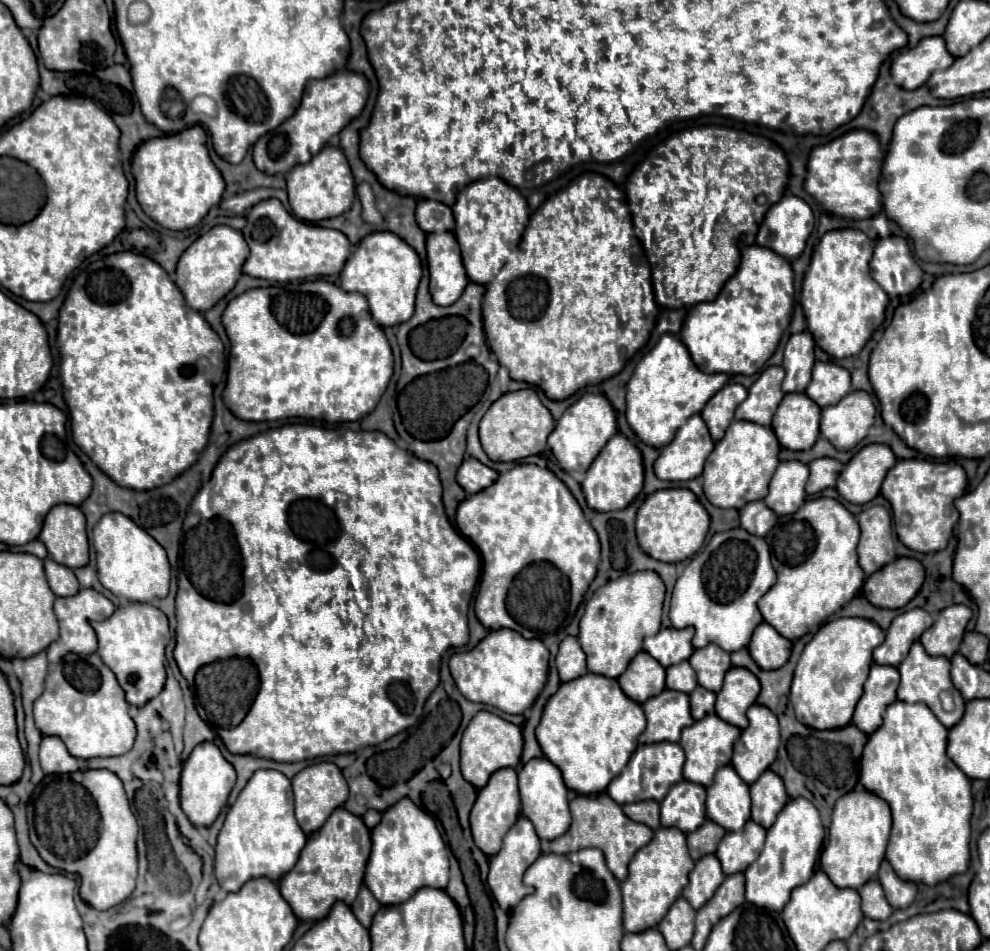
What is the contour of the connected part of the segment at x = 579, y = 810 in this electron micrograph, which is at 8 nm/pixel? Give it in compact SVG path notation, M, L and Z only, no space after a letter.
M606 790L600 794L594 794L594 796L572 798L570 800L570 812L572 812L572 824L570 824L568 832L550 842L550 852L568 854L568 852L580 850L580 848L588 848L588 846L600 848L604 852L608 870L622 882L628 874L630 858L636 854L636 850L640 850L642 846L646 846L646 842L650 842L654 832L646 824L638 824L638 822L630 820L622 812L622 806L616 804L608 796Z

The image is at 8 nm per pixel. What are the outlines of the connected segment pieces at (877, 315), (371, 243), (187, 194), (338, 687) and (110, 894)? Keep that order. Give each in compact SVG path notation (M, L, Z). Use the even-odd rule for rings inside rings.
M846 228L846 230L830 230L822 236L820 244L816 246L810 266L804 274L804 284L802 284L802 308L806 314L808 330L814 334L816 344L826 350L834 358L846 358L858 354L872 332L884 322L884 312L888 304L888 294L878 286L876 280L870 276L870 258L872 258L872 248L874 240L870 240L862 230Z
M372 232L360 240L356 252L340 272L340 286L346 292L360 292L368 298L372 318L380 326L396 326L414 314L414 298L422 278L422 264L410 244L394 232Z
M190 126L170 136L146 140L134 152L131 166L136 180L136 198L142 210L168 230L196 226L208 210L220 202L226 188L220 170L210 160L202 126Z
M286 424L280 428L266 430L262 434L256 434L252 438L246 438L230 446L226 454L220 458L220 462L216 464L212 472L212 480L200 489L194 502L191 503L183 523L183 530L185 532L190 530L184 540L184 570L186 574L190 574L190 580L184 571L178 572L178 594L176 594L178 626L176 626L174 660L182 676L188 680L188 684L194 682L200 666L218 660L210 666L204 666L202 672L198 672L196 696L200 704L206 708L206 712L210 714L210 722L214 726L218 728L236 726L236 728L218 730L226 748L234 754L252 754L252 756L270 758L276 762L298 762L298 760L318 758L324 754L348 754L362 746L376 746L392 738L394 734L410 728L420 718L426 698L434 692L434 688L440 682L438 672L440 672L440 661L444 650L448 650L450 646L464 646L468 642L466 612L478 584L480 556L478 552L474 552L474 546L466 538L458 536L458 532L452 528L450 520L446 518L438 468L432 462L420 460L412 452L402 450L394 440L386 438L386 434L382 432L354 432L350 428L330 430L330 428L322 428L314 424ZM368 568L372 568L372 584L368 582L368 576L364 576Z
M114 772L48 774L34 788L30 806L30 840L50 866L80 874L80 896L86 904L96 910L108 910L132 894L136 886L138 822Z

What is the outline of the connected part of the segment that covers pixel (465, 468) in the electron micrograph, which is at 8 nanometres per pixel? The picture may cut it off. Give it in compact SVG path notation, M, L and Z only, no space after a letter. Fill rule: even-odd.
M464 456L460 468L458 468L458 474L456 474L456 480L458 484L464 488L466 494L476 494L484 488L488 488L490 484L494 484L498 478L498 472L484 466L480 460L472 458L472 456Z

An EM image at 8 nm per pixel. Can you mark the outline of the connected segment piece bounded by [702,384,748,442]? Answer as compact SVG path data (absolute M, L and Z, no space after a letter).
M726 384L704 406L702 418L708 424L708 430L716 442L722 438L722 434L734 420L734 412L736 412L738 404L746 400L746 394L748 392L742 384Z

